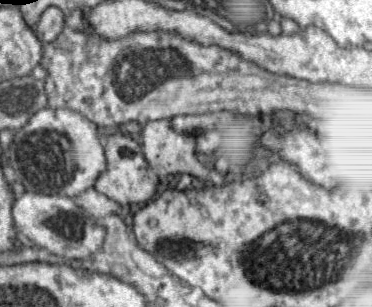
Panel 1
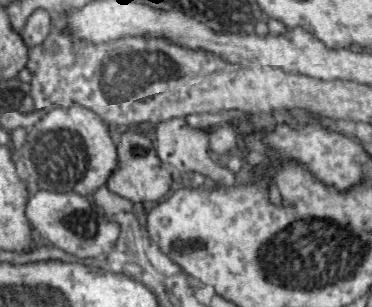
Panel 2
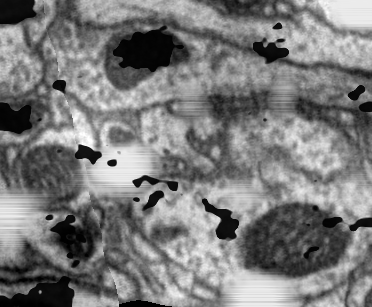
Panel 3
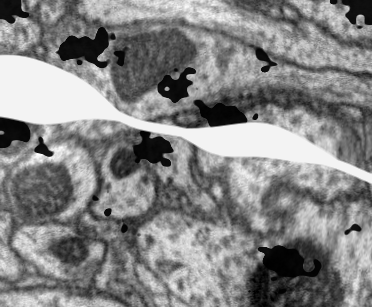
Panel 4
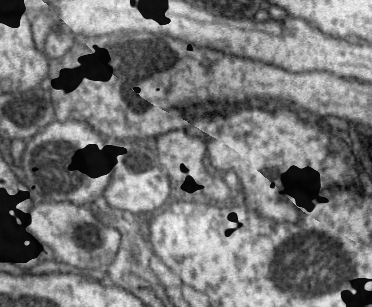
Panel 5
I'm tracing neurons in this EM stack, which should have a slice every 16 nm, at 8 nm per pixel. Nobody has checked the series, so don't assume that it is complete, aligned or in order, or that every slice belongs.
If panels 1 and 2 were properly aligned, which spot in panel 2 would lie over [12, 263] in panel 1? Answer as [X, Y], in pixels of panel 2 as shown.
[25, 261]

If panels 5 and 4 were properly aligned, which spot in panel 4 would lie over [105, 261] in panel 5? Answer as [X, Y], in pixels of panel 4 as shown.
[91, 271]

